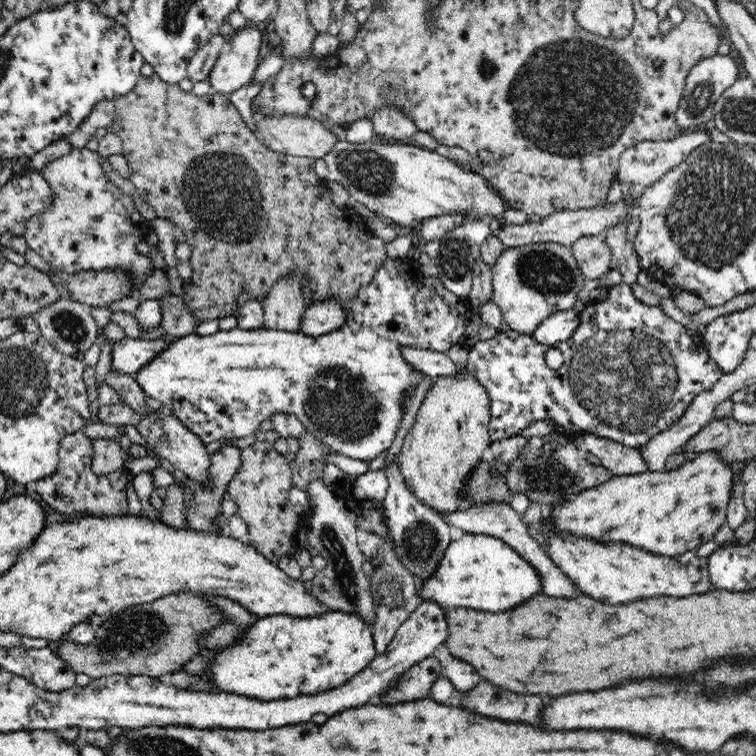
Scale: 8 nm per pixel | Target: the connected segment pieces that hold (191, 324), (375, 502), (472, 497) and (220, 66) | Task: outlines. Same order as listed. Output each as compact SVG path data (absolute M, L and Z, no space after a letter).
M165 294L162 296L162 327L172 338L183 337L196 333L199 320L196 315L192 315L192 311L188 305L184 303L182 296Z
M384 470L367 471L354 477L354 495L362 501L364 508L379 507L385 498L389 480Z
M496 457L491 460L480 459L469 470L462 481L459 492L460 510L484 504L509 504L512 489L506 481L504 465Z
M253 25L234 31L226 39L207 78L211 92L226 96L251 82L263 33L259 25Z

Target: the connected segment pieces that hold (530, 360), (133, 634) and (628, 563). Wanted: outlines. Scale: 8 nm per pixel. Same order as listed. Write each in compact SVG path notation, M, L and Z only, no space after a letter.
M619 283L613 287L607 288L606 298L599 301L589 301L585 307L579 312L578 326L574 329L572 336L568 340L559 342L556 347L563 352L563 365L553 370L546 365L544 354L550 348L546 344L538 344L529 335L519 335L518 332L506 331L499 332L489 340L480 340L469 348L467 363L465 364L468 371L484 385L488 395L490 395L491 415L489 424L489 439L492 443L504 440L514 435L520 435L520 432L526 430L530 424L540 422L540 420L551 420L555 424L555 432L565 435L566 438L573 439L578 434L593 434L600 438L608 438L619 442L620 444L642 448L654 436L668 430L682 416L684 412L691 406L691 402L703 392L710 390L720 380L723 372L720 367L709 357L706 347L702 344L702 339L694 337L684 325L674 320L674 318L665 314L659 306L651 306L642 303L638 298L634 297L631 285Z
M170 594L151 603L136 604L118 612L106 623L96 627L94 640L80 646L68 643L58 644L56 657L62 659L78 676L88 676L96 681L110 676L150 676L157 678L168 673L178 673L186 662L201 654L203 637L231 620L218 605L203 595Z
M542 519L541 524L542 534L549 537L550 550L548 555L550 555L550 559L572 579L572 582L576 583L584 595L594 600L618 605L659 596L686 598L706 594L706 592L714 589L707 569L707 557L701 557L696 553L696 550L678 553L676 556L662 556L629 544L596 542L591 538L578 538L571 534L557 536L549 530L545 520Z

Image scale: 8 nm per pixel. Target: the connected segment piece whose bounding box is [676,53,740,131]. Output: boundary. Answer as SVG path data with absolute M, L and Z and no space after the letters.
M718 53L695 64L686 78L682 100L680 100L680 106L676 112L676 123L681 131L690 127L699 127L699 125L713 120L714 104L720 100L720 96L726 88L730 88L736 82L738 76L740 76L740 66L732 54L722 55Z

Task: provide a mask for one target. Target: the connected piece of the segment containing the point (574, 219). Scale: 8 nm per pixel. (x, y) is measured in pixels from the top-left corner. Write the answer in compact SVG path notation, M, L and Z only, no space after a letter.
M624 200L618 205L606 205L591 210L563 211L551 214L538 222L526 224L512 224L505 217L490 219L491 235L502 242L505 248L518 248L525 244L558 243L570 246L582 235L603 235L608 225L616 226L620 219L630 220L636 211L632 207L626 207Z

